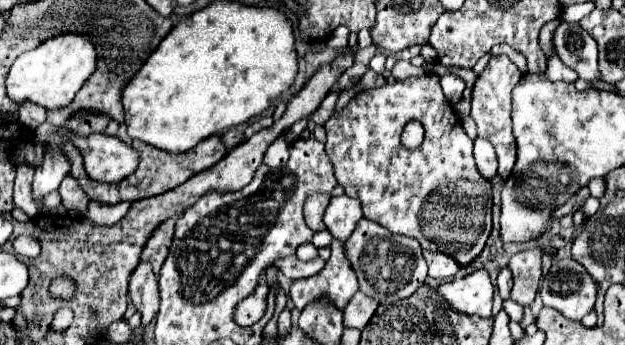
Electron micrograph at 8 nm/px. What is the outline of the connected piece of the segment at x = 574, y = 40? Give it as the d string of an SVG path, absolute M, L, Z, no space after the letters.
M565 20L553 32L553 46L563 64L573 68L583 80L599 80L597 72L597 44L583 32L579 24L569 24Z

